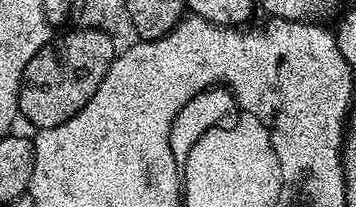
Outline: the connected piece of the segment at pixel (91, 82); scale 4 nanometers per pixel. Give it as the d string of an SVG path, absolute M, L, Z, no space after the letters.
M79 27L64 37L56 36L33 59L29 59L29 67L25 67L25 75L19 92L19 111L22 120L35 125L36 130L49 127L61 127L73 115L93 99L97 87L105 79L109 67L117 54L113 47L114 39L105 31Z

